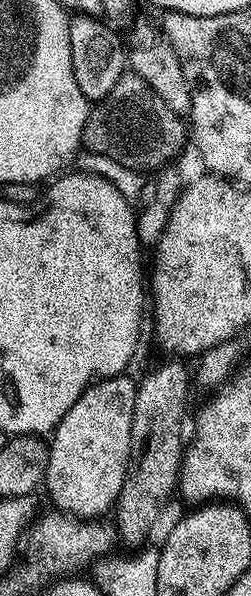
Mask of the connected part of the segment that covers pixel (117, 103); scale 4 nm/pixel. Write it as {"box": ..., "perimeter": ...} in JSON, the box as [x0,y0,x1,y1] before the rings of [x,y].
{"box":[81,71,187,171],"perimeter":[[[127,71],[115,83],[111,95],[92,106],[81,143],[88,152],[109,156],[129,170],[157,171],[168,166],[172,162],[169,160],[187,145],[187,125],[182,114],[171,111],[141,76]]]}

